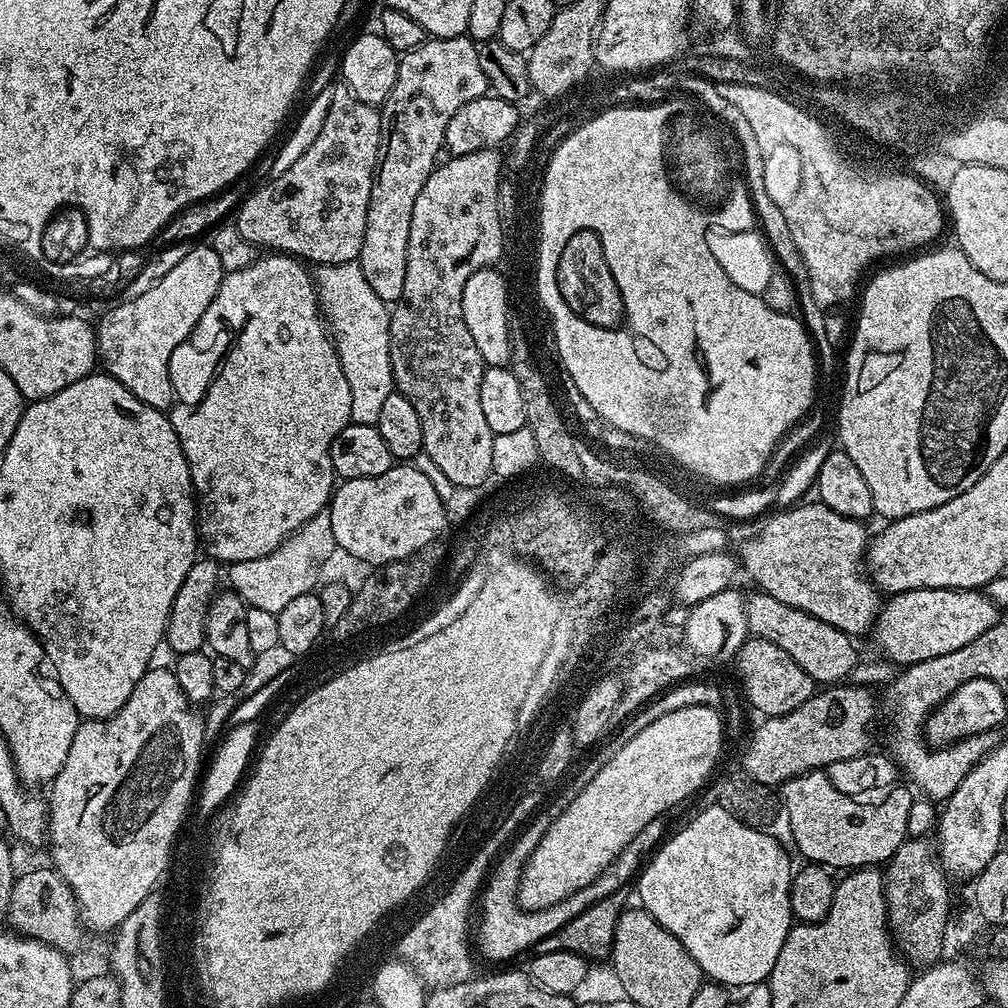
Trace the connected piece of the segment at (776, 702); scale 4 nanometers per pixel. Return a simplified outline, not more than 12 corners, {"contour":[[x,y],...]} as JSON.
{"contour":[[774,642],[734,657],[743,699],[767,718],[814,694],[810,674]]}

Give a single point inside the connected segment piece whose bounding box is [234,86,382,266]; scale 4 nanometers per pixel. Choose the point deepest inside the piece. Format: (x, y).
(316, 211)

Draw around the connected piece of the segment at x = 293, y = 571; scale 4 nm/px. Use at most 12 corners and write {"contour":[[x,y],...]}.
{"contour":[[324,509],[264,558],[229,565],[249,607],[277,614],[336,551]]}

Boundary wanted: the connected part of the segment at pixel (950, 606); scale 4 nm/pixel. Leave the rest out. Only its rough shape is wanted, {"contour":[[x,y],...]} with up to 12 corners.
{"contour":[[971,588],[889,595],[870,636],[897,666],[986,634],[996,604]]}

